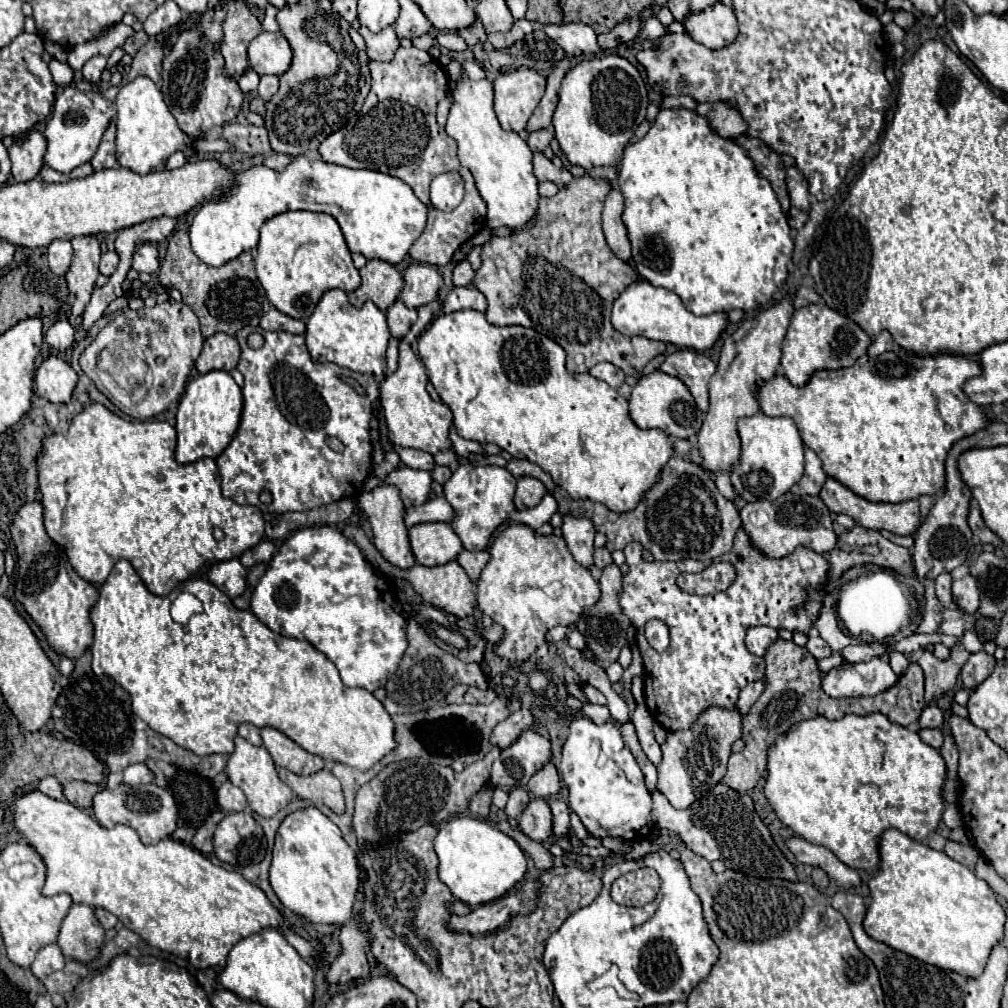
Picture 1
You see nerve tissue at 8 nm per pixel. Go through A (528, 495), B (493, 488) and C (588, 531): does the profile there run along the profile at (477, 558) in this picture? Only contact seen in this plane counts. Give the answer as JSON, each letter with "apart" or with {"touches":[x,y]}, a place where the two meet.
{"A":"apart","B":{"touches":[475,550]},"C":"apart"}

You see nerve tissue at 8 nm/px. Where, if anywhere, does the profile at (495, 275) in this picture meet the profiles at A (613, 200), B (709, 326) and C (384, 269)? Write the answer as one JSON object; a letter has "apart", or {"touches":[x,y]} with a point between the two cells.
{"A":{"touches":[604,233]},"B":{"touches":[627,334]},"C":"apart"}

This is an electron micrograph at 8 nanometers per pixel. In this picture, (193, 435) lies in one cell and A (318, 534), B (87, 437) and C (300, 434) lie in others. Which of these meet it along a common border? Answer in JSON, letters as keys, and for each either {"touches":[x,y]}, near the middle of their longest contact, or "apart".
{"A":"apart","B":{"touches":[187,462]},"C":{"touches":[237,428]}}

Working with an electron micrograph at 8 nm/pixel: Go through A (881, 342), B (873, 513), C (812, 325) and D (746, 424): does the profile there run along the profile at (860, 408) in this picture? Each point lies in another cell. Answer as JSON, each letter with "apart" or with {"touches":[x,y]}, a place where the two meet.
{"A":{"touches":[879,354]},"B":{"touches":[867,498]},"C":{"touches":[817,370]},"D":{"touches":[790,418]}}

